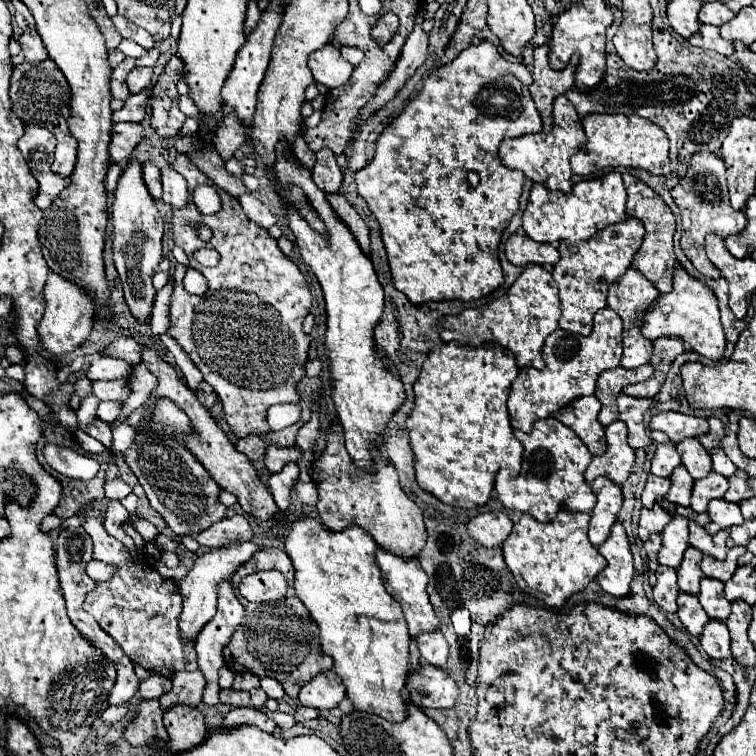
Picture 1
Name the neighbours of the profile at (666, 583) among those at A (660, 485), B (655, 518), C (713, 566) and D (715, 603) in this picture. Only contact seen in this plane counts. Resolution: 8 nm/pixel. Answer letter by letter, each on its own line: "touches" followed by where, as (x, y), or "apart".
A: apart
B: apart
C: apart
D: apart

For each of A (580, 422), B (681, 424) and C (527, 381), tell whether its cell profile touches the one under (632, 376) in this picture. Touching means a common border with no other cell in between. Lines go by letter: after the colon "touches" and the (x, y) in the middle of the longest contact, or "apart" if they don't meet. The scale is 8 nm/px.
A: touches (599, 411)
B: apart
C: touches (601, 374)

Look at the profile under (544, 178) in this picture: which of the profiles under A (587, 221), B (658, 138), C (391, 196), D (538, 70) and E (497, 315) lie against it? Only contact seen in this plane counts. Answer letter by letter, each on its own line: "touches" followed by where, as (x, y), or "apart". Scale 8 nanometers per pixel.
A: touches (552, 189)
B: touches (581, 148)
C: touches (514, 137)
D: touches (552, 114)
E: apart

